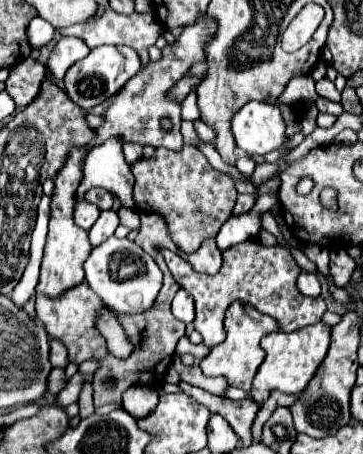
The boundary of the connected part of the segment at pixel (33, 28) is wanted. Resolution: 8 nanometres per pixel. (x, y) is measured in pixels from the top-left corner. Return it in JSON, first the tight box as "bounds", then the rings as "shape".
{"bounds":[27,16,55,47],"shape":[[[40,16],[34,17],[27,28],[28,41],[32,47],[47,45],[54,34],[55,28]]]}

